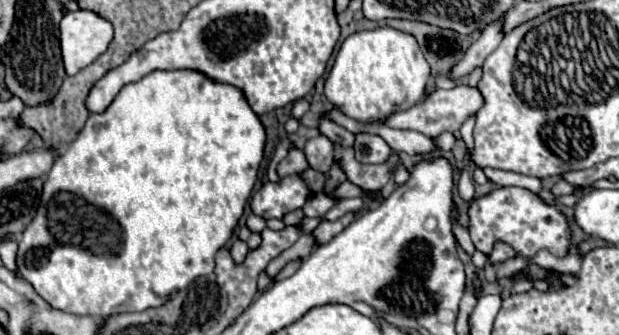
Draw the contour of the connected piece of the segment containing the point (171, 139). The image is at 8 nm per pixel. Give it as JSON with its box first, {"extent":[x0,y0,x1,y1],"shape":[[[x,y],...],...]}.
{"extent":[16,71,266,317],"shape":[[[152,71],[144,79],[126,85],[112,105],[104,113],[94,113],[88,117],[80,135],[62,151],[54,161],[42,189],[42,197],[32,223],[24,229],[22,241],[18,245],[16,265],[24,279],[32,283],[36,293],[48,301],[54,309],[72,315],[90,317],[110,317],[128,311],[146,311],[150,307],[160,307],[162,301],[150,301],[150,291],[158,297],[170,297],[174,291],[188,287],[196,277],[214,271],[214,255],[232,237],[238,219],[242,217],[244,205],[250,199],[252,187],[256,183],[256,173],[264,153],[266,133],[258,115],[246,103],[242,91],[232,85],[216,83],[198,71]]]}

